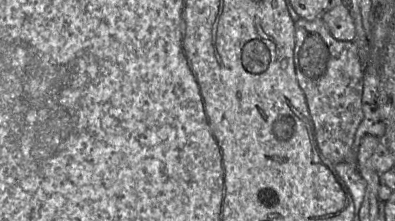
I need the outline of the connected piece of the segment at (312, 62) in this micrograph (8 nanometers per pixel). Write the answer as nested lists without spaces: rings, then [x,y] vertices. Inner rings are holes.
[[[321,16],[298,18],[294,22],[293,63],[313,122],[314,136],[321,155],[331,164],[357,160],[351,150],[356,130],[362,120],[363,73],[353,41],[337,40],[330,34]]]

